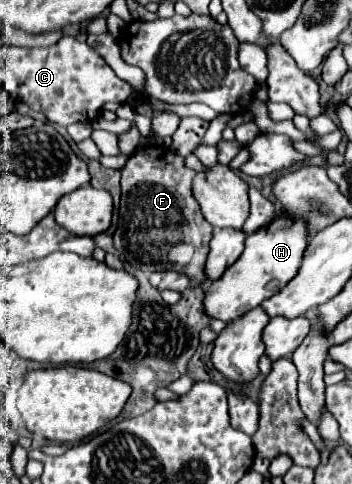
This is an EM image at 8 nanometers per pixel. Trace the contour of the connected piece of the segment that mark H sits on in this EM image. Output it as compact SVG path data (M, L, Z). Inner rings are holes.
M280 214L268 224L246 238L246 248L242 256L222 274L220 280L212 282L206 288L206 312L210 318L218 318L222 322L236 320L260 306L266 298L280 292L300 270L304 250L308 246L308 226L304 220L292 220L288 214Z

